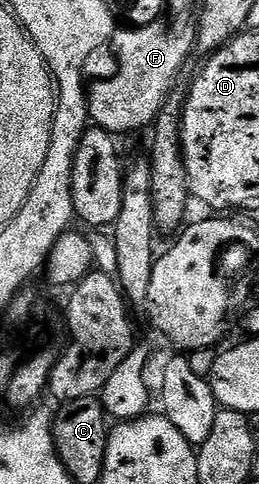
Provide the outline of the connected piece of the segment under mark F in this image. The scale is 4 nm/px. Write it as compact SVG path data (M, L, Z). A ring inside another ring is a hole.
M164 23L154 25L141 25L139 27L117 28L110 42L110 50L116 56L116 74L105 81L91 82L87 90L88 116L91 124L98 129L104 129L107 133L121 135L120 133L132 133L135 129L144 129L153 124L160 116L164 103L169 93L173 92L176 76L184 65L188 56L193 56L196 44L196 31L190 24L172 25L167 29Z

